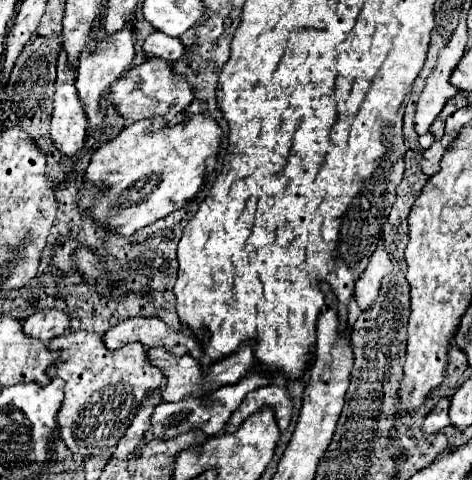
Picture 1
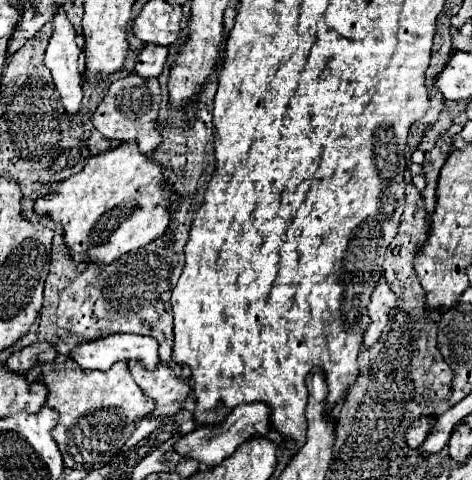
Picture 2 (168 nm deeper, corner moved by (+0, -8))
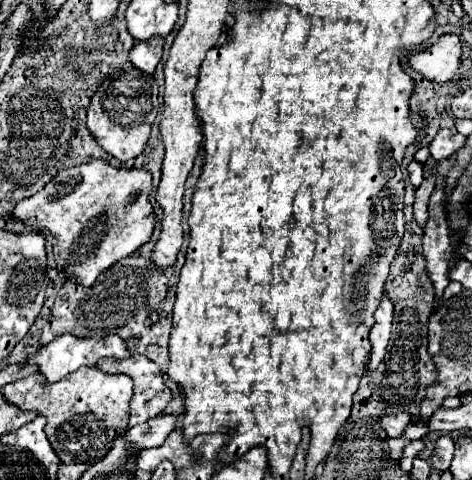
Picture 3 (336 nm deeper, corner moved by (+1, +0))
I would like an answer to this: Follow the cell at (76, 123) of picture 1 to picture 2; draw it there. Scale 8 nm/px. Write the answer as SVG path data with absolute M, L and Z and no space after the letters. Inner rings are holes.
M62 8L54 18L54 34L48 42L44 64L50 68L54 84L60 92L68 120L72 120L82 102L82 74L80 74L80 48L76 44L76 30L68 22Z

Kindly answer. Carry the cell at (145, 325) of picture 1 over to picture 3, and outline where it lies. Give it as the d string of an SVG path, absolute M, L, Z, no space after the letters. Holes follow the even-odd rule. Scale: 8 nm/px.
M63 334L57 340L49 342L47 346L39 348L31 354L25 362L39 368L45 378L45 384L53 384L69 372L75 372L81 366L95 366L99 358L127 358L131 352L125 348L125 342L119 336L105 336L105 338L75 338L71 334Z

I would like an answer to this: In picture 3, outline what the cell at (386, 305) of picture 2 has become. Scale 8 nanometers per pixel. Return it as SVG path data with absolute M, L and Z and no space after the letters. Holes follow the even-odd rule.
M385 294L377 312L375 312L375 324L369 332L369 340L373 344L371 358L369 358L369 364L367 364L369 370L375 370L385 356L385 350L387 350L387 344L389 344L389 334L391 334L391 318L393 318L393 302Z

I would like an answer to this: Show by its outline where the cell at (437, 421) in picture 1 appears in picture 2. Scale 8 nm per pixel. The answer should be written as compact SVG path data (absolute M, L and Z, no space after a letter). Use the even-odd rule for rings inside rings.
M424 416L420 420L416 420L412 424L412 428L406 432L406 444L410 448L420 448L422 442L426 440L426 436L430 434L430 430L436 426L436 418L430 418L430 416Z

